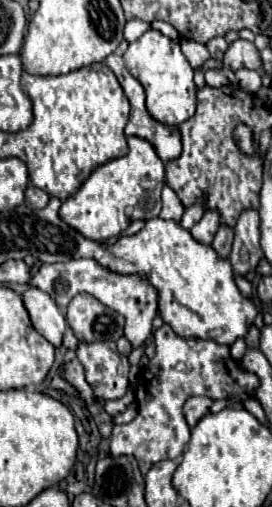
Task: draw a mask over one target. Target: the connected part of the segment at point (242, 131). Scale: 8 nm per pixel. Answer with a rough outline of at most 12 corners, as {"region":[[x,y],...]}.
{"region":[[248,126],[234,132],[236,144],[246,154],[254,152],[254,138]]}

